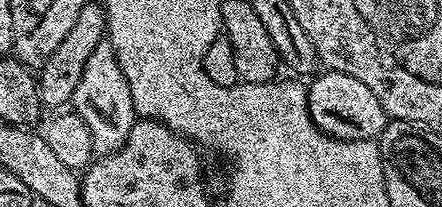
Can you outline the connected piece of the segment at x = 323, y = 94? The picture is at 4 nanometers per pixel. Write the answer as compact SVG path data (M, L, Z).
M334 69L321 71L308 82L309 114L313 122L329 137L340 141L372 141L380 138L385 129L386 116L383 103L375 99L367 83L359 83L355 75Z

